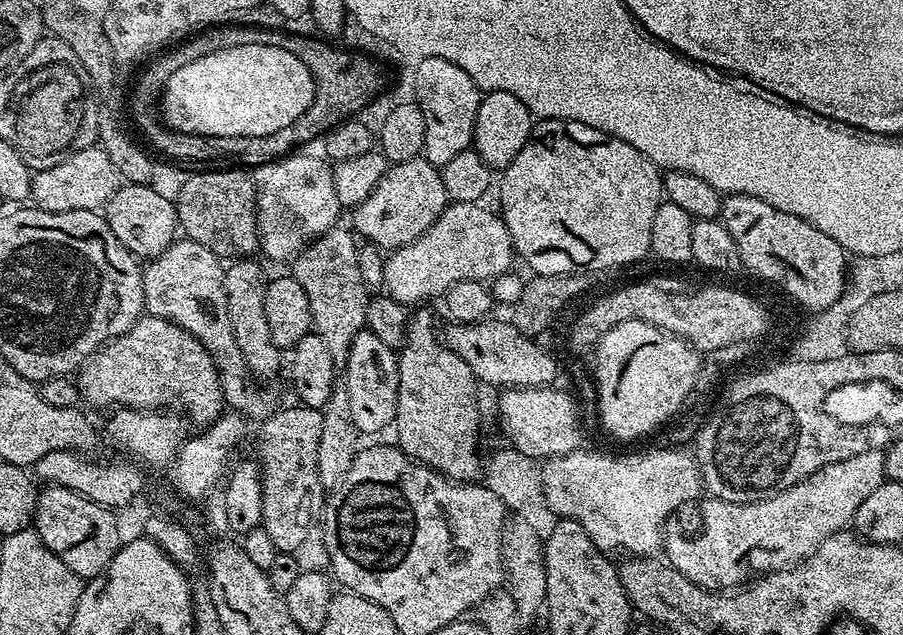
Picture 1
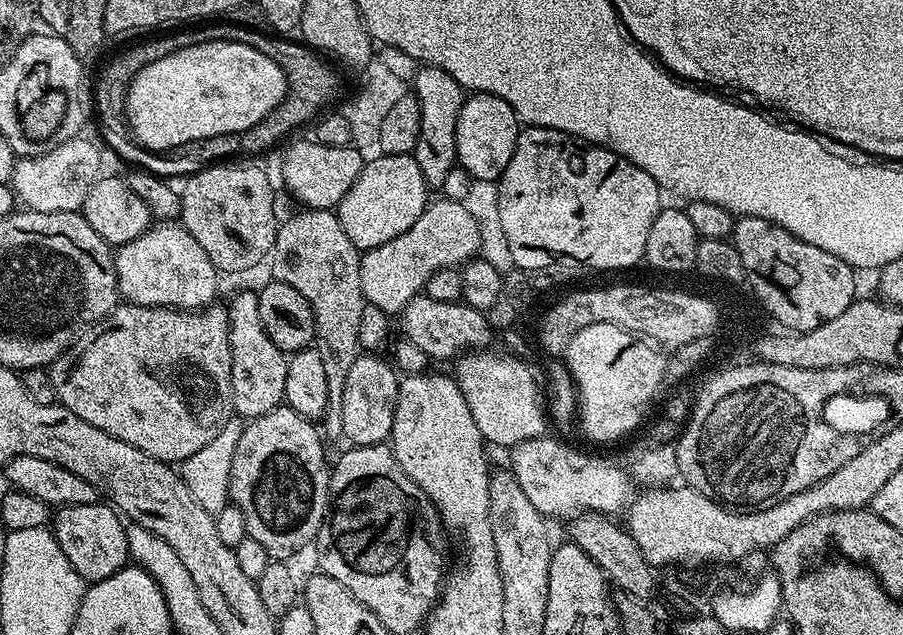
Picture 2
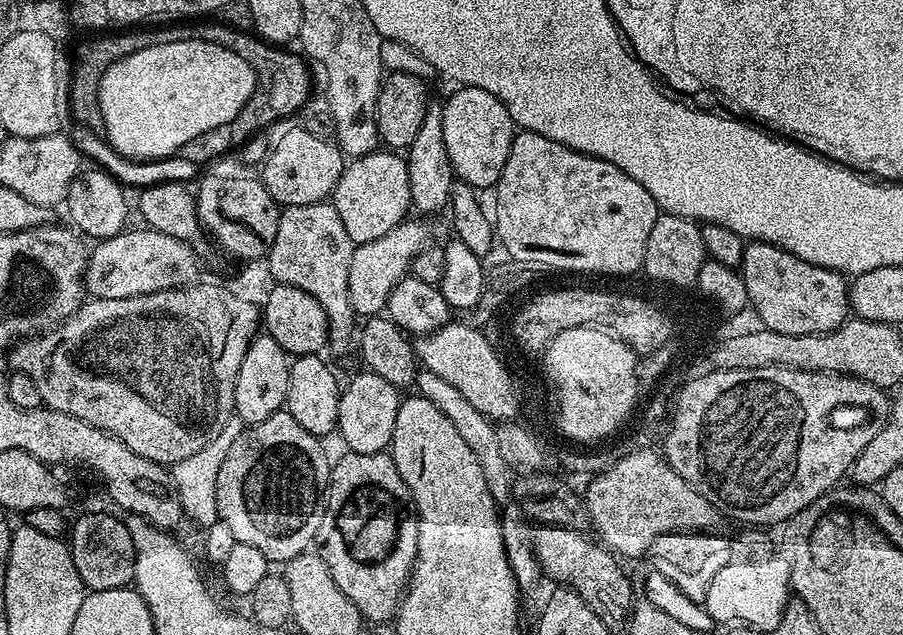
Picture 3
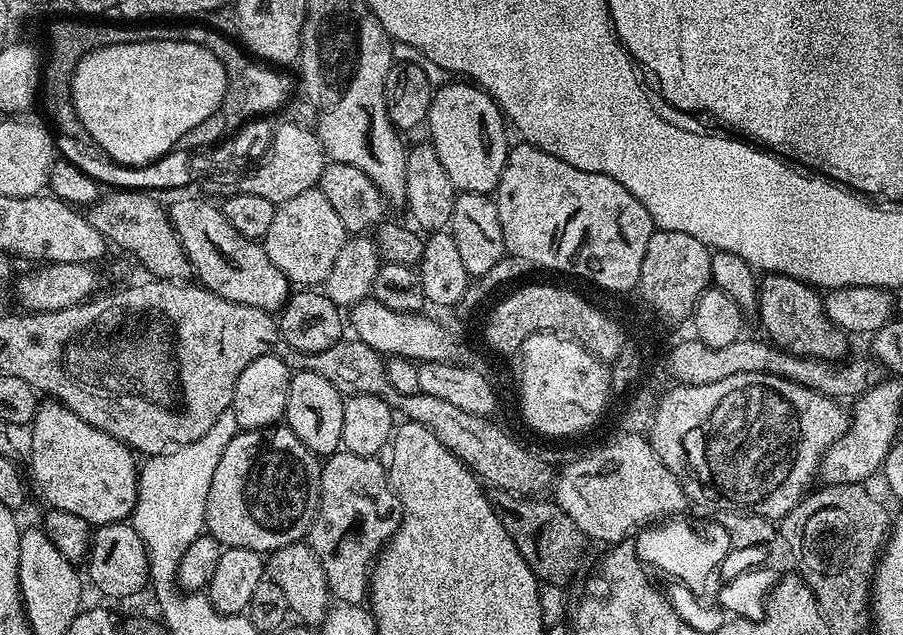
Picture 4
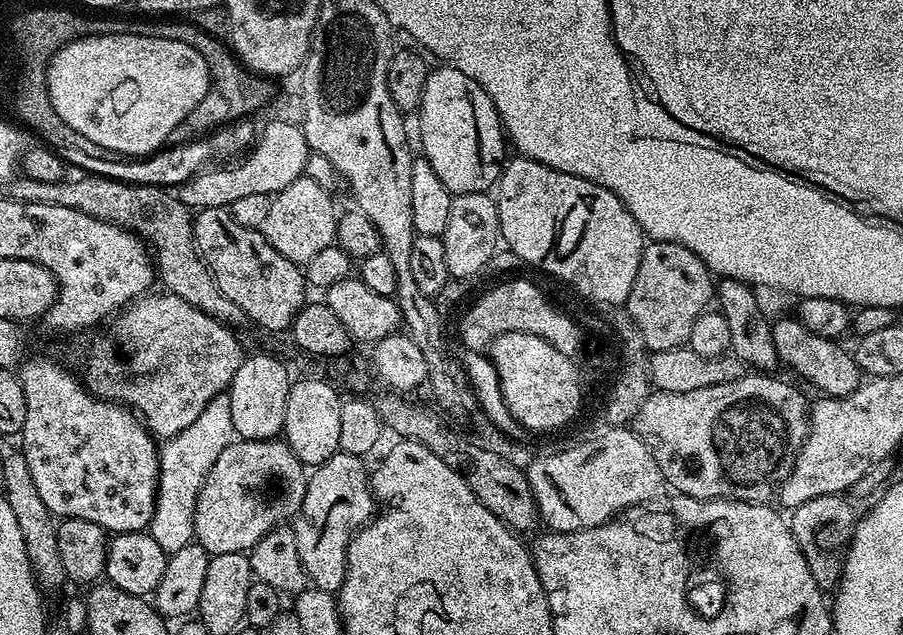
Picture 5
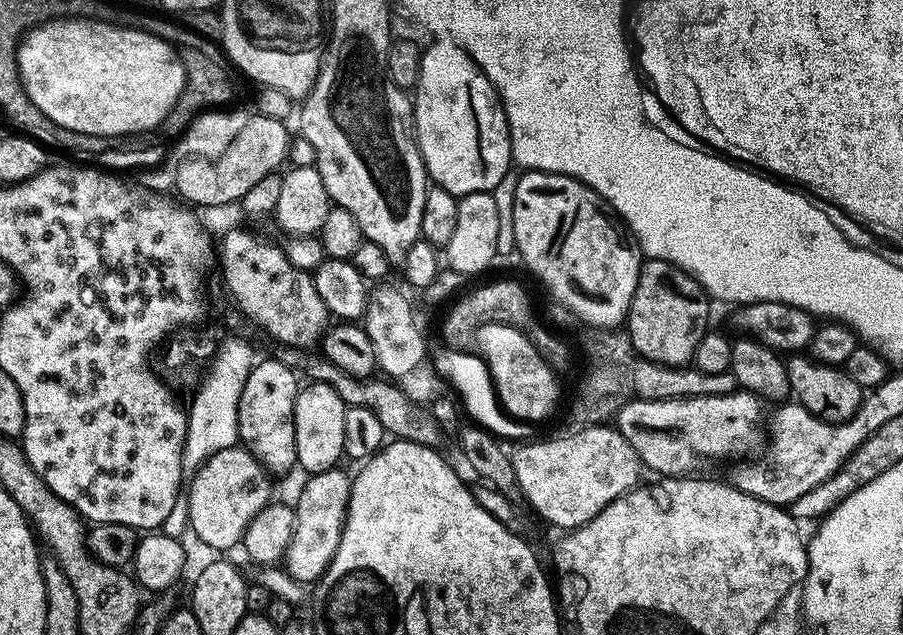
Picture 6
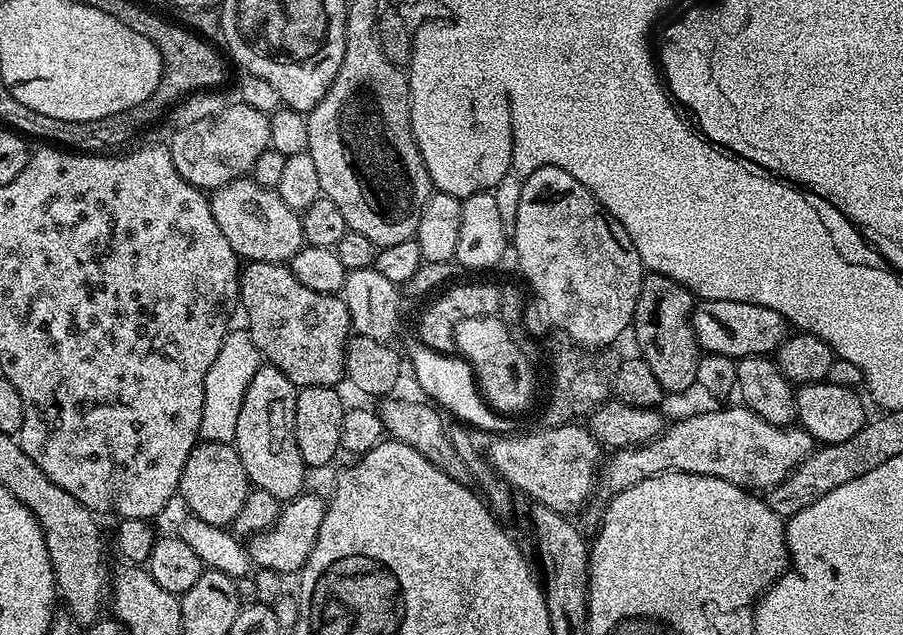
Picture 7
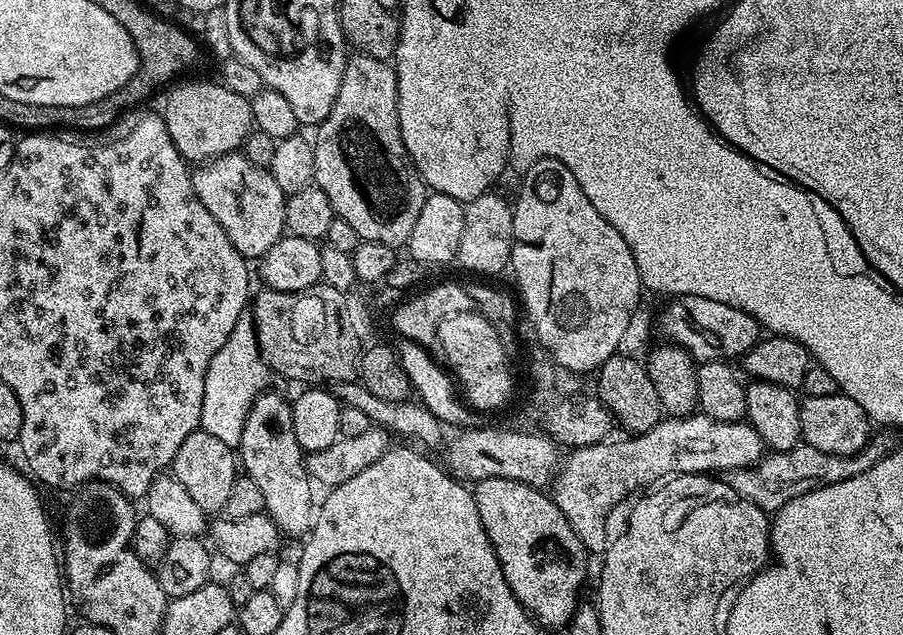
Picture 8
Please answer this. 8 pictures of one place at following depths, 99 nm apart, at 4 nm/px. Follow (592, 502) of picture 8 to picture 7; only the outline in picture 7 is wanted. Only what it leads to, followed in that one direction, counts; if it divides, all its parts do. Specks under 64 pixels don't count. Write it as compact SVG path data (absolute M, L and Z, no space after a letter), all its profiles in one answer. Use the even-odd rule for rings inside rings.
M738 406L738 408L716 408L713 412L700 412L697 416L688 416L677 424L669 423L660 435L649 440L647 444L639 444L636 448L622 448L611 453L612 456L603 461L598 480L608 494L621 492L623 488L634 486L651 476L663 472L689 472L722 478L731 484L737 484L745 490L767 490L784 481L799 464L814 451L814 441L810 433L799 426L776 427L760 417L754 410Z

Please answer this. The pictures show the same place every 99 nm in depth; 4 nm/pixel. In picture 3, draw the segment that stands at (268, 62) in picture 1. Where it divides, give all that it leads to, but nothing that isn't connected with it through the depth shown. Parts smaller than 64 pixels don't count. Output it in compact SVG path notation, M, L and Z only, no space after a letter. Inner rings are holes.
M179 40L143 48L114 62L101 74L96 97L102 110L104 133L118 154L131 160L163 160L191 145L198 134L206 134L223 124L231 125L232 119L247 109L257 92L258 81L252 61L234 54L234 50L226 50L221 44Z

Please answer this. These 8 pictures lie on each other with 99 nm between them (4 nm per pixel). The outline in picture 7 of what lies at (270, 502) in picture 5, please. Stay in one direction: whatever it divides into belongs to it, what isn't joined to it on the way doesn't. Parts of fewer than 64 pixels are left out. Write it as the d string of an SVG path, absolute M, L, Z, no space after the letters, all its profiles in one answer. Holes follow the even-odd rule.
M204 440L190 450L190 458L186 458L186 466L182 470L178 496L184 499L193 517L218 528L231 525L238 510L242 510L242 502L246 502L249 491L246 466L242 466L242 458L231 443L219 444L216 440Z

